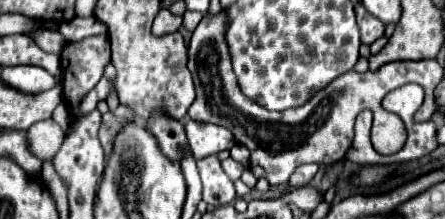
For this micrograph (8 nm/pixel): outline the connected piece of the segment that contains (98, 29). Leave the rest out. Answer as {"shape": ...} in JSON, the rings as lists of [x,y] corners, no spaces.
{"shape":[[[89,16],[89,18],[73,18],[65,24],[61,24],[59,32],[65,36],[65,40],[75,42],[75,40],[83,40],[87,36],[107,34],[107,26],[99,20],[95,20],[93,16]]]}

